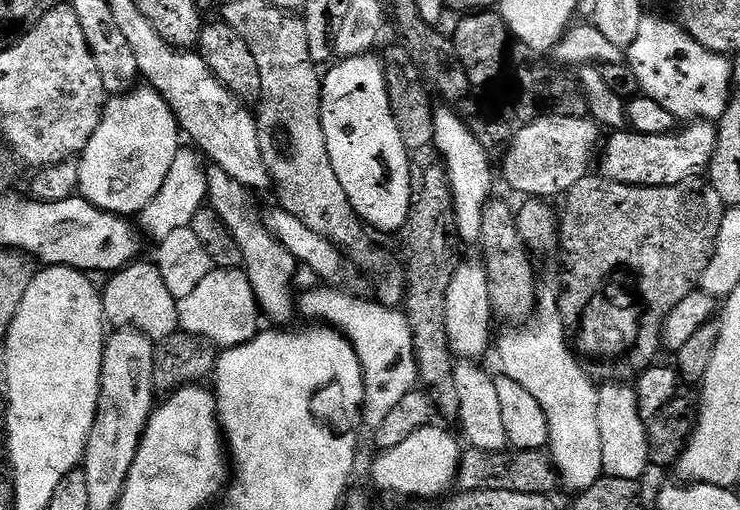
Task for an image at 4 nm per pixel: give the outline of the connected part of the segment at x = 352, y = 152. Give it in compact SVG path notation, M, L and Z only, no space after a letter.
M376 54L351 56L348 60L333 63L328 70L328 73L323 73L320 86L320 117L334 174L338 174L338 182L342 182L342 190L346 190L346 198L352 203L357 217L369 229L372 227L380 232L396 232L400 228L401 231L407 225L408 215L412 213L414 180L412 184L409 150L402 142L402 134L398 134L398 126L390 110L390 94L386 90L386 74L381 57Z

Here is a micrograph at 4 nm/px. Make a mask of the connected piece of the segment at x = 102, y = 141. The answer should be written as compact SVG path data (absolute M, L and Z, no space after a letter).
M137 86L123 96L111 97L104 105L104 119L98 130L94 130L94 138L90 138L78 156L79 195L96 208L139 214L154 194L162 190L162 182L166 182L166 174L170 174L174 154L178 154L180 147L180 123L154 89Z

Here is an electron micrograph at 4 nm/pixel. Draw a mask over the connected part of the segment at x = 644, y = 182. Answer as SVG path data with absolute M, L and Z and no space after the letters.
M692 122L666 134L642 134L631 130L616 130L608 140L604 161L599 171L607 180L630 186L674 186L707 173L716 149L717 125L712 122Z

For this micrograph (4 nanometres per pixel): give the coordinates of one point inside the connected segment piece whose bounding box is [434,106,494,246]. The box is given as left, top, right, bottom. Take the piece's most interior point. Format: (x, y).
(470, 172)

